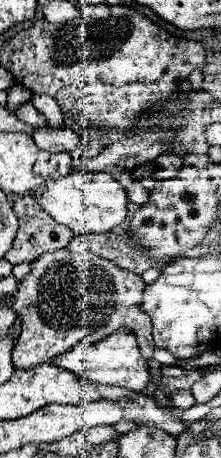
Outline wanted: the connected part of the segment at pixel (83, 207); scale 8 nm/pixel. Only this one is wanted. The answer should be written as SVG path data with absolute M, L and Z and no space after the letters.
M71 171L69 175L47 181L43 191L37 195L41 207L61 225L67 225L73 233L107 233L115 229L119 223L127 219L127 191L121 187L117 179L113 179L107 173L95 173L91 177L85 177L83 171Z

